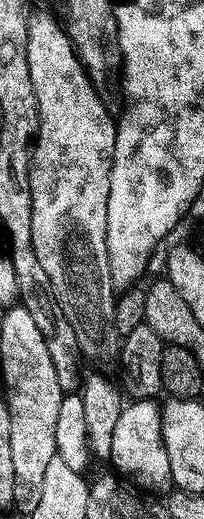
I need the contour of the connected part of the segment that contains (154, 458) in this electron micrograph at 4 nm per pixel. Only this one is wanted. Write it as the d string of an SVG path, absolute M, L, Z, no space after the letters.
M133 400L122 405L119 421L115 423L115 432L111 436L108 461L113 462L112 469L138 491L168 491L173 486L171 464L167 460L167 448L161 435L161 406L156 401Z

